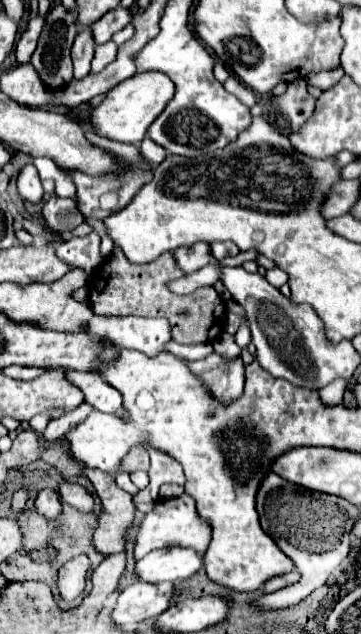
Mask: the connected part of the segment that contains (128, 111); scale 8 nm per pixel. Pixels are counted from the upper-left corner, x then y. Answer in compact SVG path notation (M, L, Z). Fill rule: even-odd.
M150 72L144 76L136 74L132 80L126 80L124 84L118 84L116 88L112 88L112 92L104 96L100 106L90 112L92 130L94 134L108 140L138 144L144 140L148 124L152 124L152 120L160 116L160 112L164 110L164 104L168 104L172 96L174 96L174 84L172 80L168 80L168 76L160 72Z

